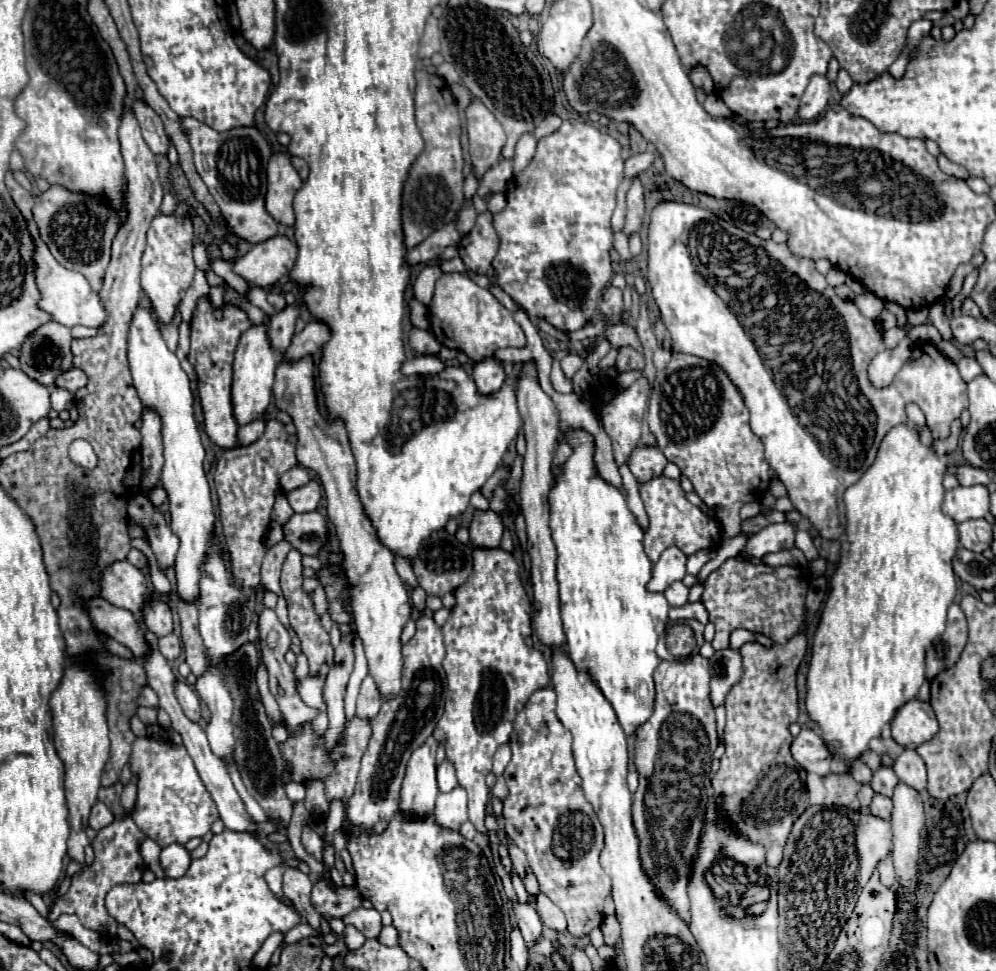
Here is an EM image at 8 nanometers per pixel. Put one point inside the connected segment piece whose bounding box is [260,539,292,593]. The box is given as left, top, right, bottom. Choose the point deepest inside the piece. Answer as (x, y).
(270, 570)

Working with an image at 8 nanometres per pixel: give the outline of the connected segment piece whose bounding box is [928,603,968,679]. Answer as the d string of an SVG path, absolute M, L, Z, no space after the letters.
M952 603L948 609L948 623L946 631L934 641L934 653L928 653L928 679L938 675L940 671L952 667L968 637L968 627L966 627L966 617L960 609L958 603Z

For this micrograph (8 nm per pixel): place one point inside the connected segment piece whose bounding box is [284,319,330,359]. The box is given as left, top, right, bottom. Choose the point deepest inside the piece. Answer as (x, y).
(315, 334)

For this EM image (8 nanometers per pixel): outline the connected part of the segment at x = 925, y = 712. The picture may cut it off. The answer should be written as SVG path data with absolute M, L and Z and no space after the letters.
M910 699L908 703L904 703L896 711L890 725L894 741L904 747L930 741L938 733L938 721L932 713L930 703L918 699Z

